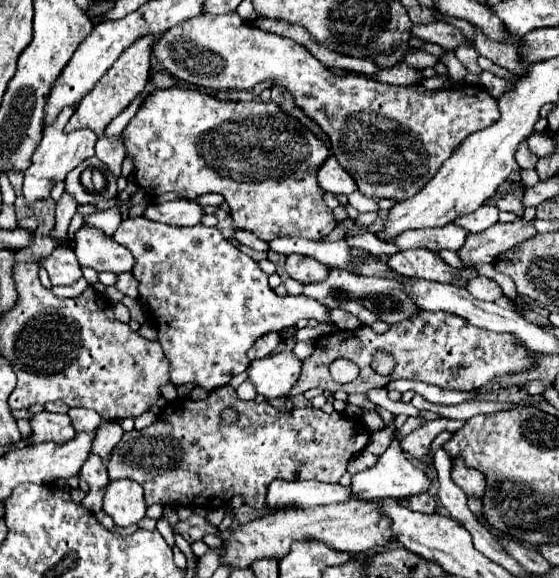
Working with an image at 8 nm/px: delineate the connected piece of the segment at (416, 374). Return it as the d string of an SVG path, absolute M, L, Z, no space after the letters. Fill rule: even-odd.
M424 313L394 323L386 333L378 335L370 327L358 327L354 331L338 331L334 335L324 337L324 349L320 345L314 347L314 353L302 361L302 373L296 385L290 389L288 397L302 395L312 387L322 387L324 391L336 393L368 393L370 389L386 387L394 379L414 379L430 385L438 385L454 391L472 391L486 385L490 379L506 373L516 373L528 369L536 363L536 357L512 341L508 333L488 333L484 329L476 329L468 325L462 317L452 317L452 313ZM382 351L394 357L396 367L390 375L380 375L372 369L374 355ZM346 357L360 367L360 375L356 381L348 385L340 385L330 377L332 361Z

